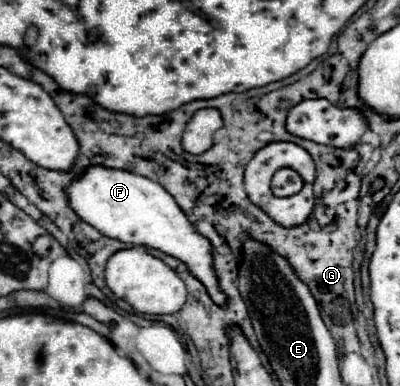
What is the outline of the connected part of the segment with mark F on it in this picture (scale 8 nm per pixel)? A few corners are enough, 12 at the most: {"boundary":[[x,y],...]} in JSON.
{"boundary":[[94,164],[70,208],[104,236],[182,260],[216,304],[210,242],[158,182]]}

